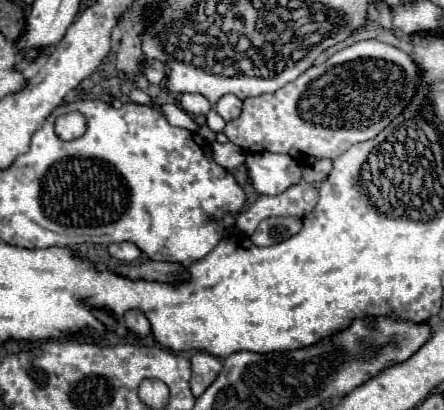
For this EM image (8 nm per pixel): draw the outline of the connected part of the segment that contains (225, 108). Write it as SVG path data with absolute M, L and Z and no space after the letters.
M225 94L217 104L215 104L215 110L219 112L219 116L229 122L229 120L235 120L239 114L241 114L241 100L233 94Z

